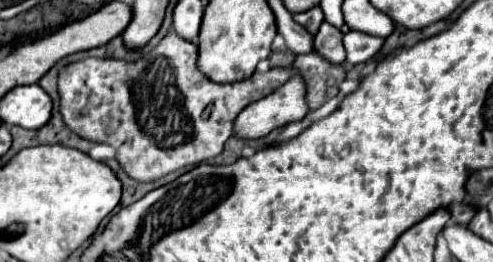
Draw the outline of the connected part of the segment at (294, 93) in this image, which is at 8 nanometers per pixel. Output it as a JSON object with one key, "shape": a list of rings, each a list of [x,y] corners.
{"shape":[[[296,76],[270,96],[244,108],[234,124],[234,134],[238,138],[262,138],[288,122],[302,120],[308,110],[304,80]]]}

